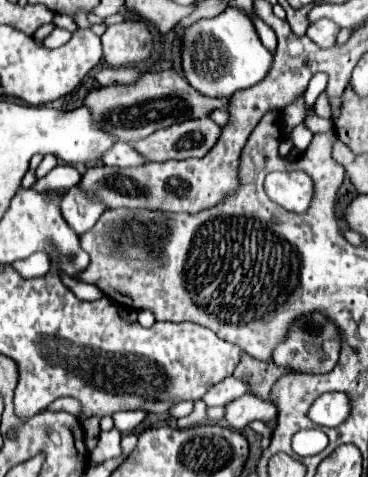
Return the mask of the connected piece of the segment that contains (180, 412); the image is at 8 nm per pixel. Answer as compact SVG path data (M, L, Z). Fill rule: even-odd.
M183 401L170 408L169 414L176 419L190 415L194 410L193 401Z

